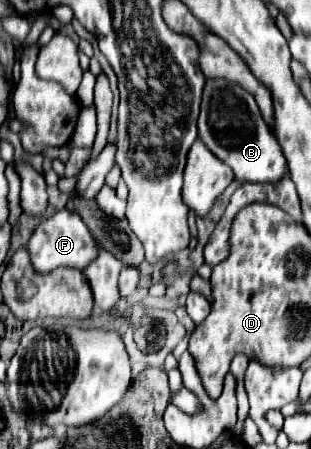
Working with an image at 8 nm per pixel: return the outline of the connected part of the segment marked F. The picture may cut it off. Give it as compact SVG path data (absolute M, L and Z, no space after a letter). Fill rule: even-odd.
M49 188L48 196L53 205L48 205L45 219L42 219L36 225L30 241L26 243L28 255L30 255L30 263L32 263L36 273L48 273L48 271L54 271L56 267L84 269L96 257L94 237L90 235L88 227L80 219L80 215L76 215L76 213L72 213L66 208L70 193L61 192L58 188Z

